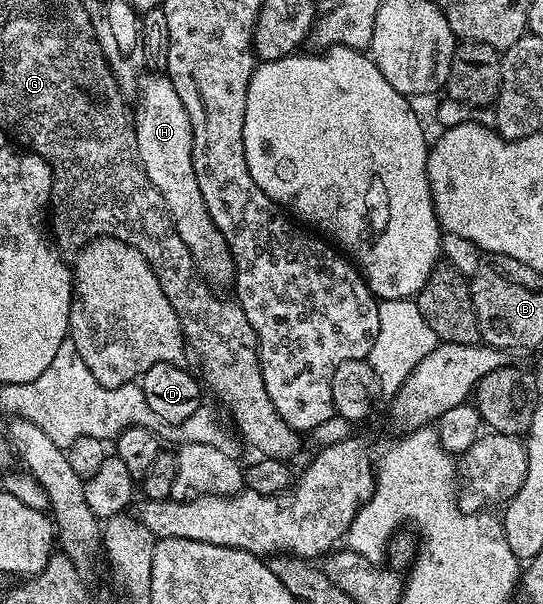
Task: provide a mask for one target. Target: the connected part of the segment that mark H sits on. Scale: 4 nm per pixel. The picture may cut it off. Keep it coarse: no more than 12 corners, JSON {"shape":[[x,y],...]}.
{"shape":[[162,72],[133,115],[138,155],[211,287],[234,254],[196,184],[192,120]]}

